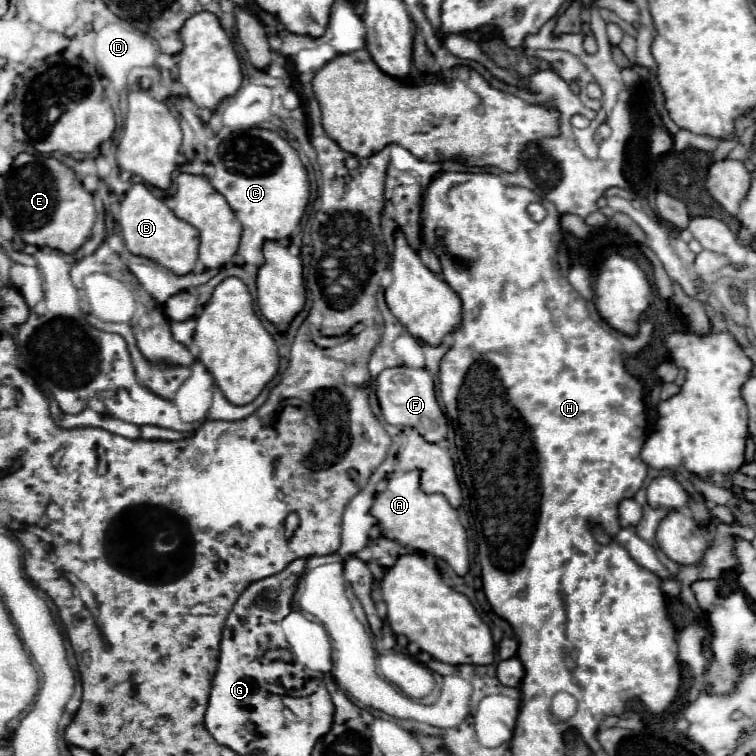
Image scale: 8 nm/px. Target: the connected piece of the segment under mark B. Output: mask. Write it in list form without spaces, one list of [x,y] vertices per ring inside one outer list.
[[[132,184],[132,188],[124,194],[118,224],[132,254],[150,258],[178,276],[194,270],[194,264],[198,260],[198,230],[194,230],[192,224],[176,218],[176,214],[160,198],[156,198],[146,188],[146,184]]]

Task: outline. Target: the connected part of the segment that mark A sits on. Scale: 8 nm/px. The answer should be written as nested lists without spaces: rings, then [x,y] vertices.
[[[418,470],[392,474],[386,482],[386,488],[374,500],[372,516],[378,518],[382,526],[382,536],[396,540],[412,550],[430,552],[446,560],[458,576],[464,576],[468,572],[466,530],[458,520],[458,512],[448,504],[448,500],[442,494],[424,494],[420,490]]]

